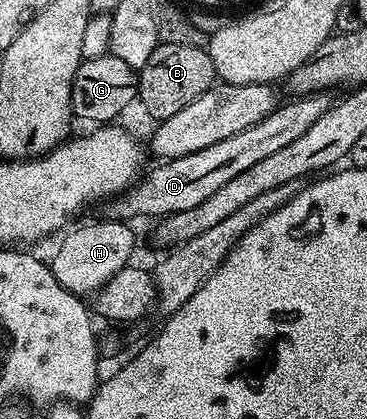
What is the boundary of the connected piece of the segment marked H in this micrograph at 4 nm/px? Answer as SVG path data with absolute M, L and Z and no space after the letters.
M102 217L100 221L85 222L77 227L74 225L64 235L66 238L58 244L57 251L54 252L53 258L51 257L51 269L55 280L59 280L59 284L63 284L63 288L72 294L92 295L99 288L103 288L103 284L107 284L107 280L111 280L115 272L134 261L133 249L137 246L137 238L129 227L132 225L120 218Z

